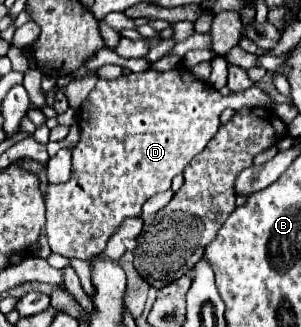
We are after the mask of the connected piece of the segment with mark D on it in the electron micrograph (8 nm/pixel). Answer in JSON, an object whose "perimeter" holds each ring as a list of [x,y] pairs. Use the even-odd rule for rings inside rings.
{"perimeter":[[[177,68],[169,72],[147,70],[141,74],[119,76],[115,80],[97,80],[79,108],[77,124],[81,128],[81,140],[73,150],[73,176],[65,184],[49,184],[45,194],[49,246],[55,254],[65,258],[91,260],[101,254],[107,240],[119,228],[125,218],[141,216],[141,206],[157,192],[165,192],[171,180],[185,170],[185,166],[207,146],[219,128],[219,116],[225,108],[239,110],[243,106],[267,106],[271,98],[257,86],[221,96],[207,82],[197,80],[189,70]]]}

